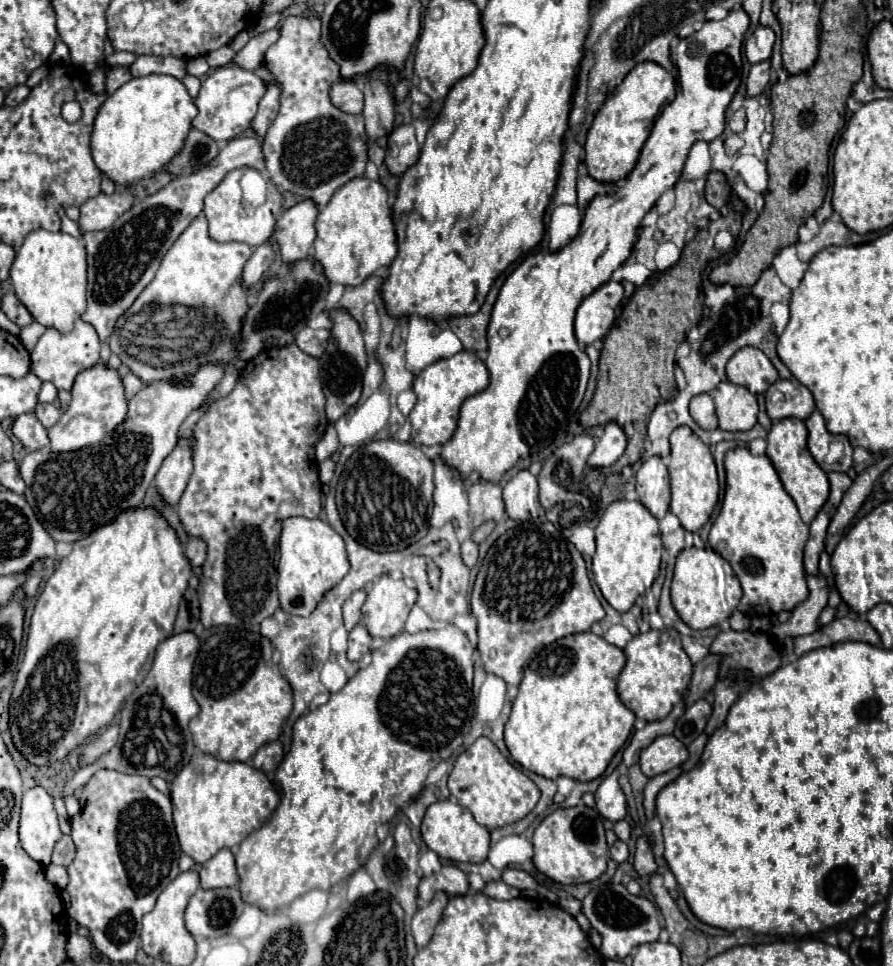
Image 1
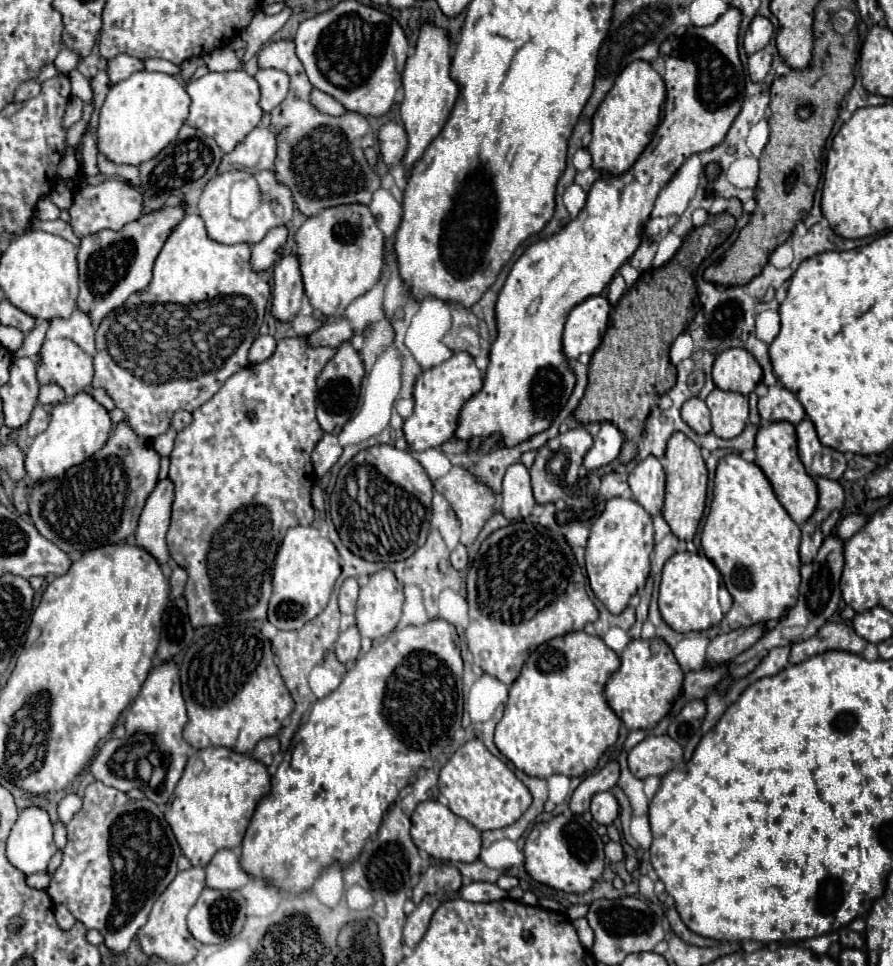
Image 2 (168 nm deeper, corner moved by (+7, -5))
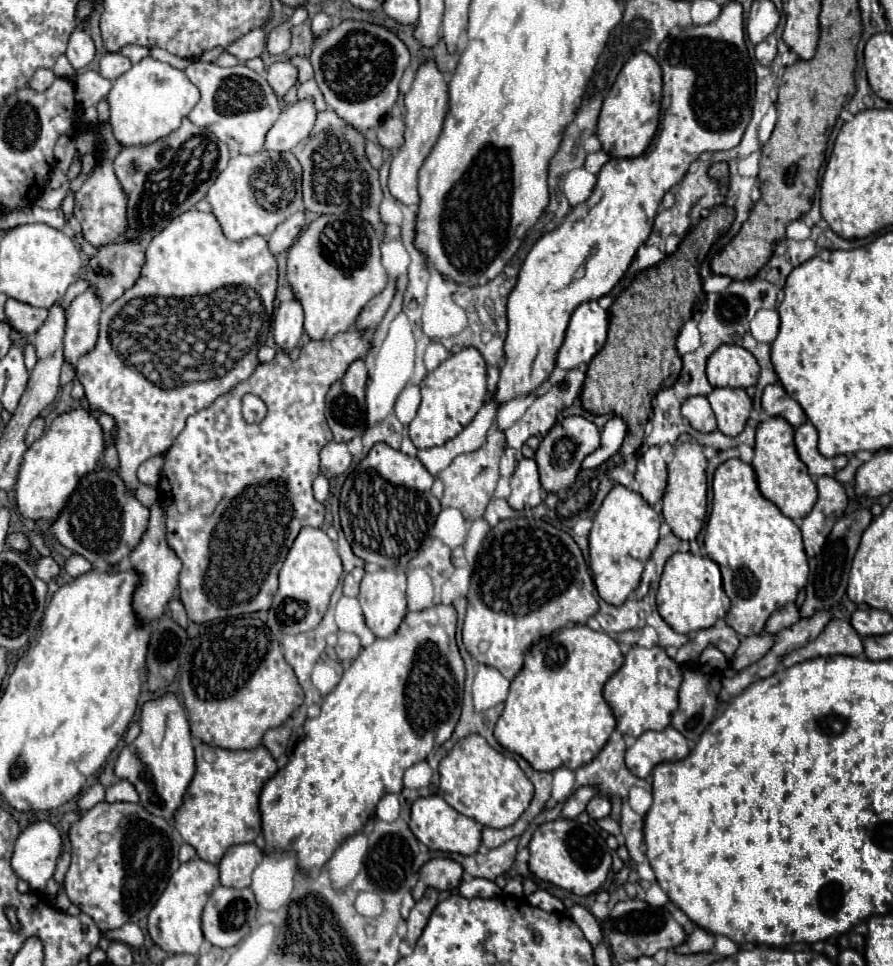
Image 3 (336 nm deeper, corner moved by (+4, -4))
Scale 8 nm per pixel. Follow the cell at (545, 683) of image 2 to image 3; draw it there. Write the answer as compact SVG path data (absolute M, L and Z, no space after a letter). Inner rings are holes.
M565 626L531 646L523 670L511 682L495 740L525 758L535 770L577 770L589 764L615 730L615 716L603 698L605 682L621 668L619 644L589 626Z

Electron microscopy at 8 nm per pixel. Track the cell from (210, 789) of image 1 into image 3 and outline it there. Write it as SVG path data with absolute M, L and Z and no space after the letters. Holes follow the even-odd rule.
M197 744L195 776L175 812L175 828L183 842L193 846L197 856L211 864L217 864L229 846L253 842L261 834L259 794L265 782L275 776L275 772L277 764L263 746L233 752Z

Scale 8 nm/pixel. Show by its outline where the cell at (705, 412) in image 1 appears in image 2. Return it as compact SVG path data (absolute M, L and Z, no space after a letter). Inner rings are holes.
M692 397L682 405L682 417L700 435L710 433L710 429L712 429L710 427L710 411L708 411L706 403L698 397Z

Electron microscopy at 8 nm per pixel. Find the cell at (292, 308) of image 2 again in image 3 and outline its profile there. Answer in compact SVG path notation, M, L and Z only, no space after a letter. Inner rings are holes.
M295 296L285 300L275 310L273 334L279 348L291 352L303 334L303 306Z

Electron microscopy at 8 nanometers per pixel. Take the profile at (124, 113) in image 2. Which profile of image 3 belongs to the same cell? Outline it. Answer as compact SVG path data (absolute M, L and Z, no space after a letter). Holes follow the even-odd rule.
M149 56L113 82L107 102L111 108L109 126L115 140L121 146L147 146L179 128L181 120L199 102L199 90L187 80L185 72Z

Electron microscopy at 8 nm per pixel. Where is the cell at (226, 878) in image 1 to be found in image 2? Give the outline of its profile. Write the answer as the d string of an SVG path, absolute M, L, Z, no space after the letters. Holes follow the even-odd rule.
M220 849L206 867L206 885L212 889L242 889L250 875L240 867L240 857L232 849Z

